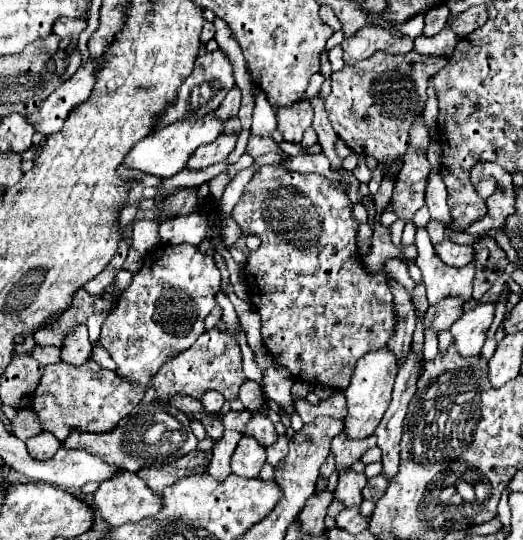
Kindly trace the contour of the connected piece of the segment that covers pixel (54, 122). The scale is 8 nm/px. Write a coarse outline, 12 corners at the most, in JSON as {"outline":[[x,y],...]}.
{"outline":[[88,60],[56,88],[38,114],[36,132],[58,132],[94,86],[98,60]]}

